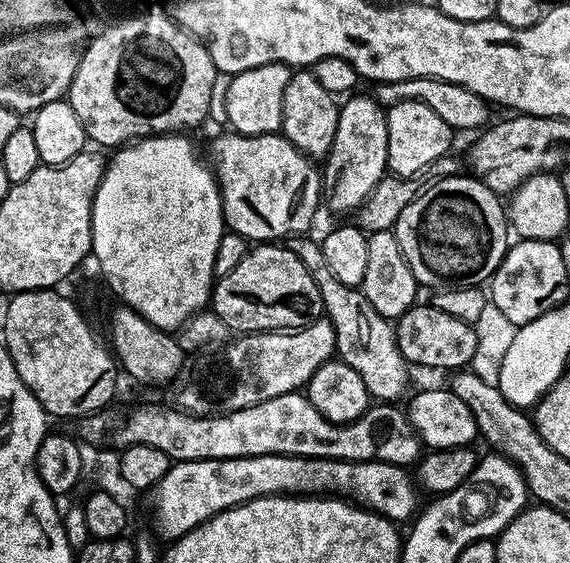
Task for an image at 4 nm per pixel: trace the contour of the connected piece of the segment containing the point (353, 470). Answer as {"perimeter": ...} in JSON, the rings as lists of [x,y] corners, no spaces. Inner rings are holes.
{"perimeter":[[[265,454],[264,456],[246,456],[245,458],[225,458],[224,460],[181,460],[172,463],[171,469],[165,474],[165,478],[161,478],[161,482],[155,485],[153,495],[155,495],[155,528],[154,531],[167,539],[167,542],[174,542],[180,536],[185,535],[189,530],[193,530],[198,524],[204,524],[209,518],[213,518],[217,514],[221,514],[225,510],[229,510],[238,504],[244,504],[250,500],[256,500],[262,496],[294,496],[296,494],[338,494],[343,498],[350,498],[354,503],[371,509],[372,512],[378,512],[379,515],[387,517],[392,522],[400,522],[399,520],[410,521],[416,515],[417,509],[420,507],[419,496],[420,489],[417,487],[416,481],[413,479],[412,473],[406,467],[398,464],[390,464],[389,462],[381,462],[380,460],[326,460],[325,458],[305,458],[304,456],[282,456],[281,454]]]}

